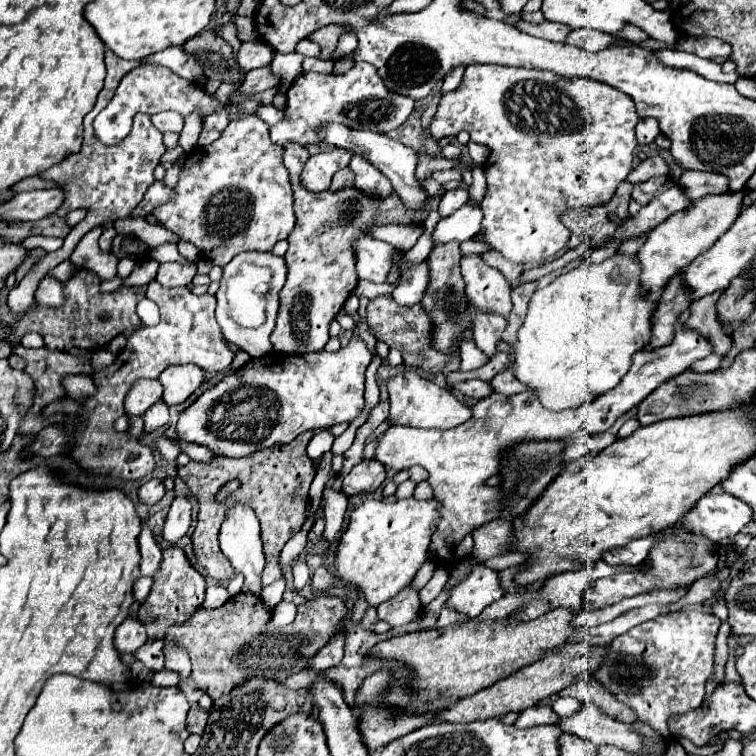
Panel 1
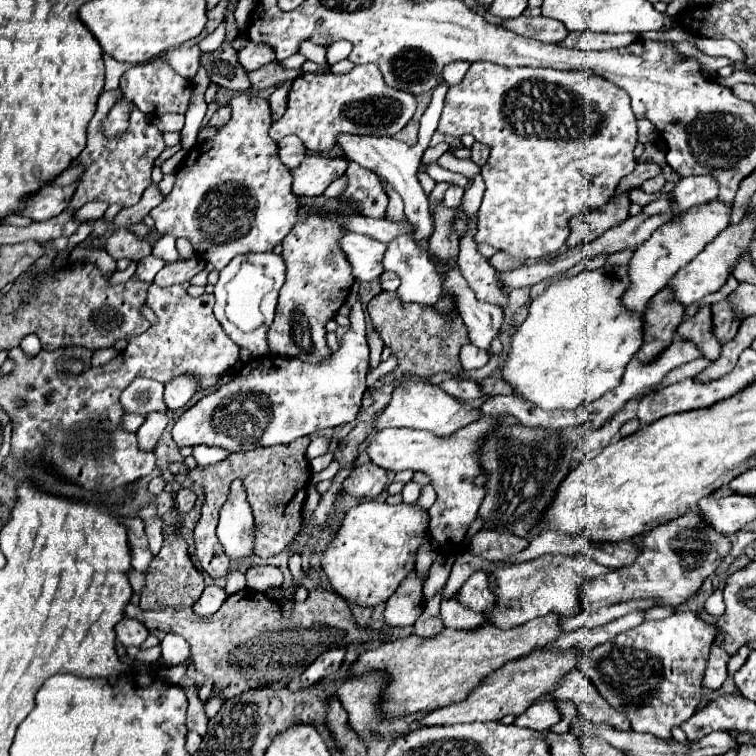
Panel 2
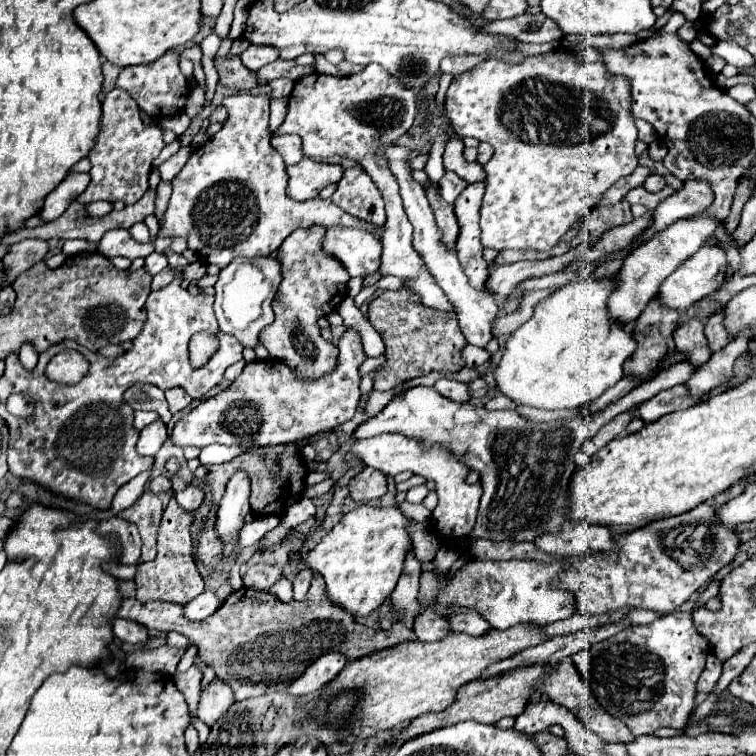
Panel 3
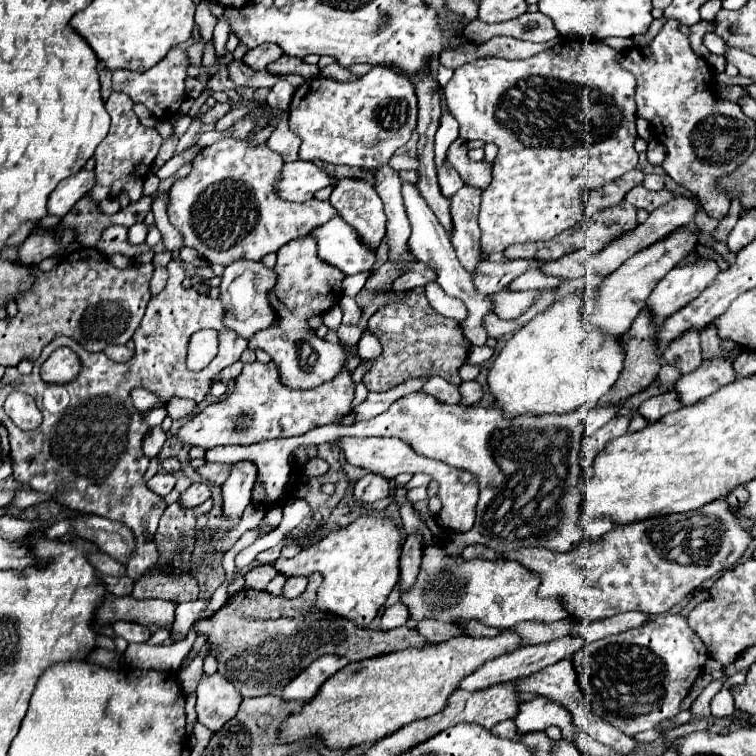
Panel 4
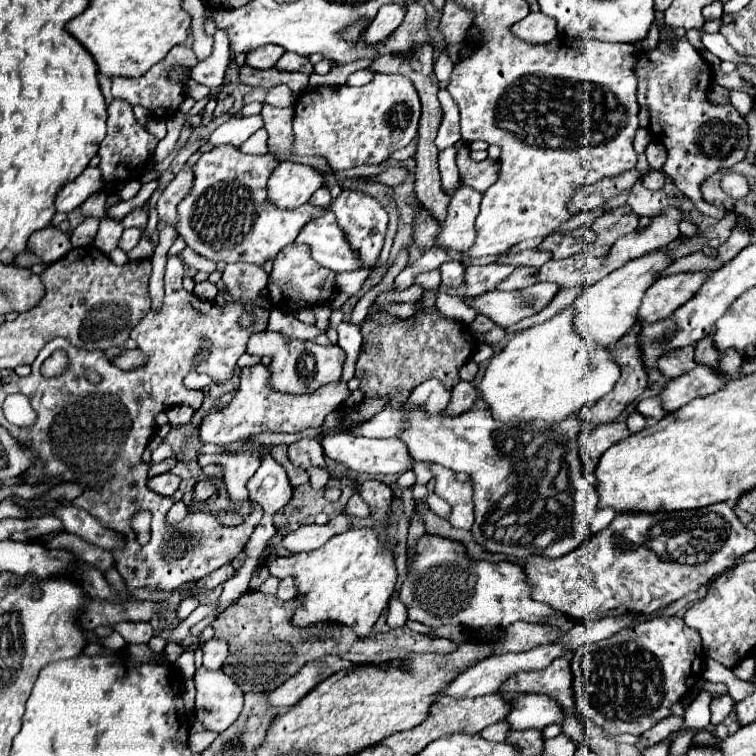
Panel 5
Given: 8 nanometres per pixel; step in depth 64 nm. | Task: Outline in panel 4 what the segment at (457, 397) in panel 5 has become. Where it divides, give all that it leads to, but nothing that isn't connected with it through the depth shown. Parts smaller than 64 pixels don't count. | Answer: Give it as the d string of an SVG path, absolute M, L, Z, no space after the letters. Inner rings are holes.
M476 380L462 382L458 388L460 388L460 394L462 394L460 406L474 406L482 398L482 386Z

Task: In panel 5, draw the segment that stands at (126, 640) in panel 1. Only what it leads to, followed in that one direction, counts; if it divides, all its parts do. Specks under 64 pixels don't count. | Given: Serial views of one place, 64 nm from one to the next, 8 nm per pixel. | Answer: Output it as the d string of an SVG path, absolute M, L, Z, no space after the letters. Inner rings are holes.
M118 622L112 628L126 640L126 644L146 644L154 636L150 622Z

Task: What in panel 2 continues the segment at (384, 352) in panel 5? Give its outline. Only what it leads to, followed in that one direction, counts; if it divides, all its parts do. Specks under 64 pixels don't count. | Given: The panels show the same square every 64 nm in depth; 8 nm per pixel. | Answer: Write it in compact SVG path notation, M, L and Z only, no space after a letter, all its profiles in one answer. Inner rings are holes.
M380 292L368 302L368 314L384 344L398 358L398 366L382 378L382 384L390 384L394 380L400 380L402 376L428 378L436 372L456 374L462 370L458 352L464 344L468 344L468 338L466 326L462 326L462 318L458 318L456 312L444 314L430 306L402 302L396 292Z

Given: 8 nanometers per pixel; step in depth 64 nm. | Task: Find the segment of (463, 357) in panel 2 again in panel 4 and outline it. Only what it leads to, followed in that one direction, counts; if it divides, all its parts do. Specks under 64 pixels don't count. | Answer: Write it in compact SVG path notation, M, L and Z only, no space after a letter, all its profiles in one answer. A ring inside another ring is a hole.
M472 346L472 348L470 348L470 354L468 354L468 362L478 366L478 364L486 362L492 354L494 354L494 350L488 348L488 346L480 346L480 348L478 348L478 346Z

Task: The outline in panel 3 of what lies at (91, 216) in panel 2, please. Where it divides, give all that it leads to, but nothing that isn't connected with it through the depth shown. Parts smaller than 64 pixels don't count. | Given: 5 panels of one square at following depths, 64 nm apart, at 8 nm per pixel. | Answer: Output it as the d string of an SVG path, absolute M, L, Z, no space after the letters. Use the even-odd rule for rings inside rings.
M92 202L92 204L88 204L90 216L104 216L108 212L112 212L112 202Z

